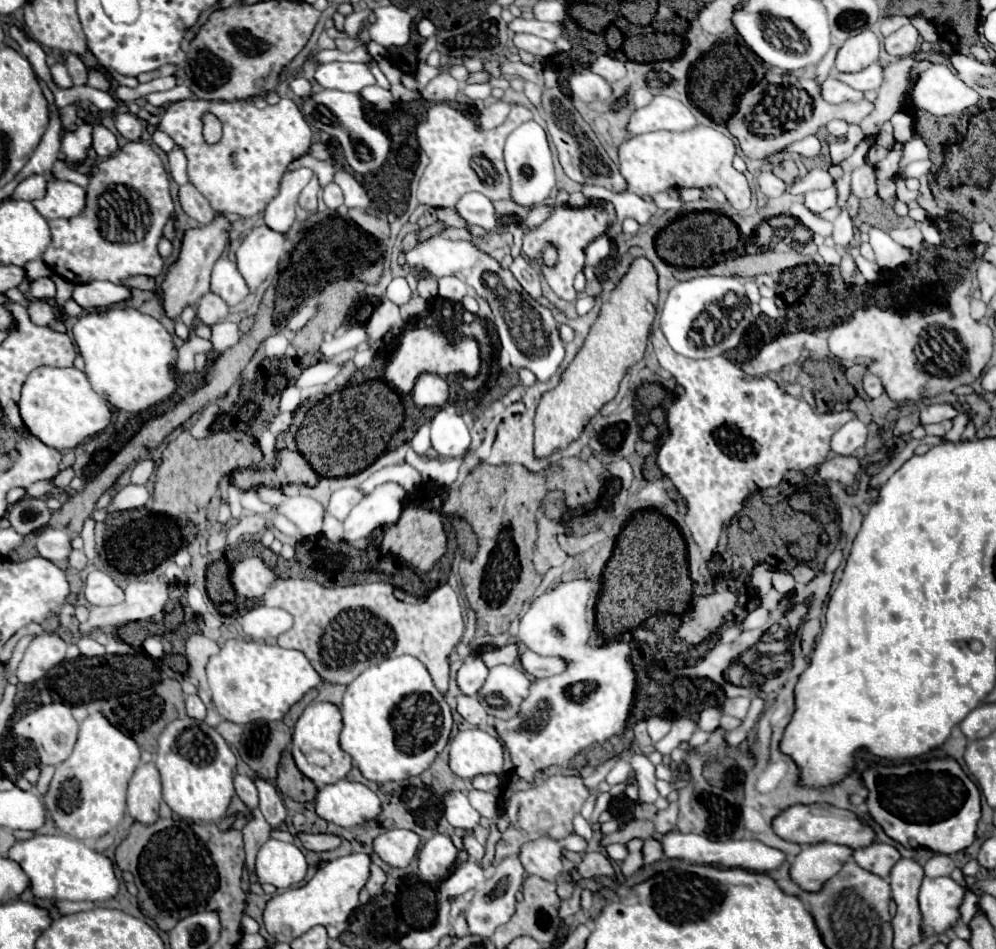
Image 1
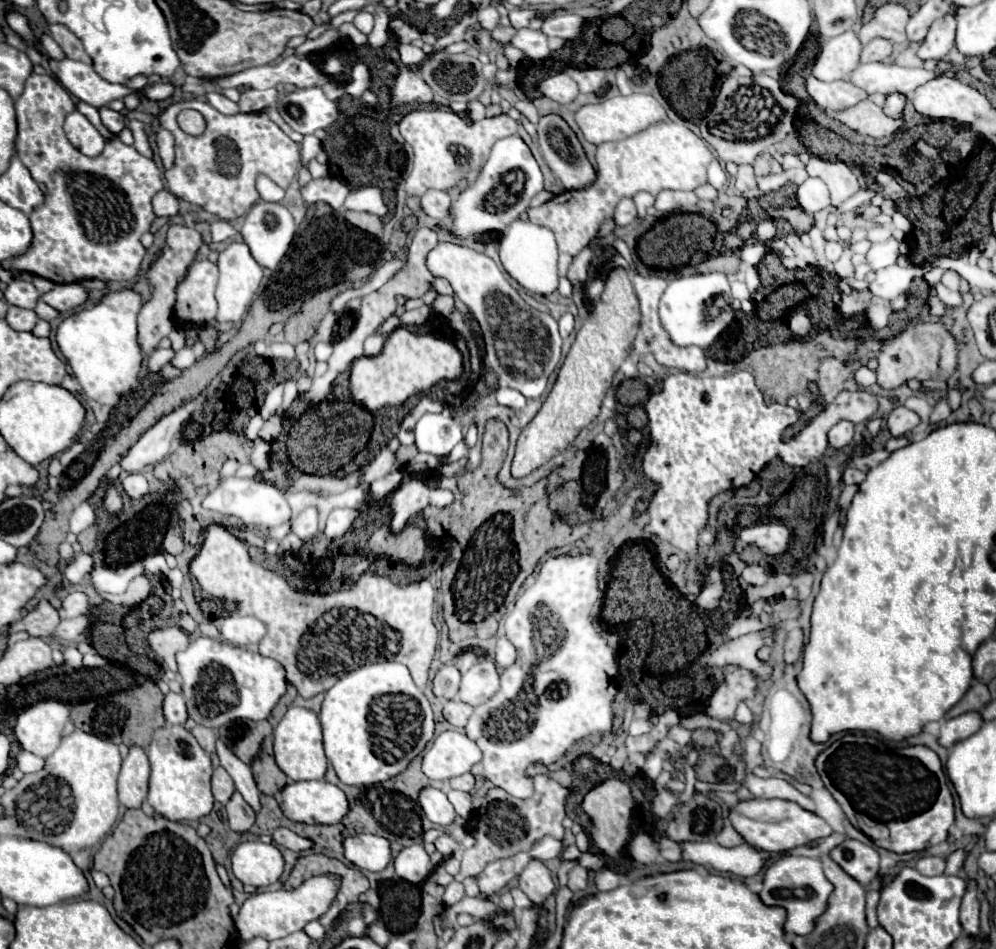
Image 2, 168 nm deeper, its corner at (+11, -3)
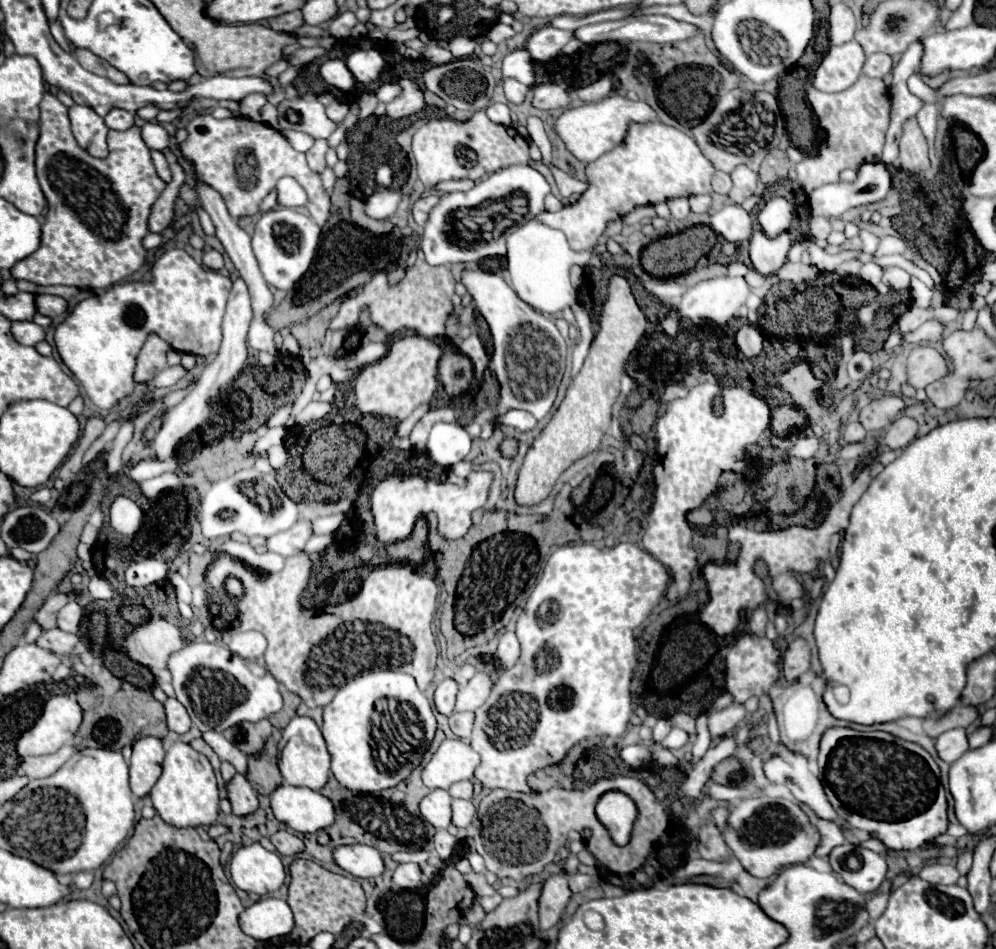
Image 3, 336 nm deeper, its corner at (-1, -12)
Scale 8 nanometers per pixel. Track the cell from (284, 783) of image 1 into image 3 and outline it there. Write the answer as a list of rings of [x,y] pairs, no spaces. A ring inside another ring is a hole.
[[[274,728],[272,736],[266,740],[264,748],[252,756],[248,756],[248,776],[246,780],[258,790],[258,794],[268,796],[280,782],[280,770],[278,770],[278,740],[280,730]]]

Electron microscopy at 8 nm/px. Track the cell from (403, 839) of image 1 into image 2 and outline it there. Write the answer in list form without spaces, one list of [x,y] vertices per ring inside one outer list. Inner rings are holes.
[[[356,835],[344,839],[344,855],[364,871],[382,871],[392,861],[390,841],[380,835]]]

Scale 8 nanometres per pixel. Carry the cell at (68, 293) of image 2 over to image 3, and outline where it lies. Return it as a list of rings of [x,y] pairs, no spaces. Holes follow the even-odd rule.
[[[36,296],[34,300],[36,300],[38,314],[48,316],[48,318],[54,318],[66,310],[66,300],[58,296]]]

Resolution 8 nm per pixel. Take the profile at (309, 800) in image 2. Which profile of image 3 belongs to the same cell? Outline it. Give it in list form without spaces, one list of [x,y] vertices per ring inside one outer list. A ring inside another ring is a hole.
[[[284,782],[268,798],[276,820],[294,832],[314,834],[334,822],[332,802],[310,788],[296,788]]]

